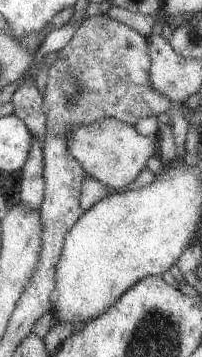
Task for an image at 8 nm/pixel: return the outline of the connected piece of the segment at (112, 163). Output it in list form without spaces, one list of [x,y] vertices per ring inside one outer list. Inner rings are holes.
[[[103,118],[86,126],[77,126],[68,133],[71,155],[83,166],[85,173],[112,188],[130,183],[147,166],[147,160],[158,152],[159,145],[158,137],[142,136],[135,126],[115,118]]]

